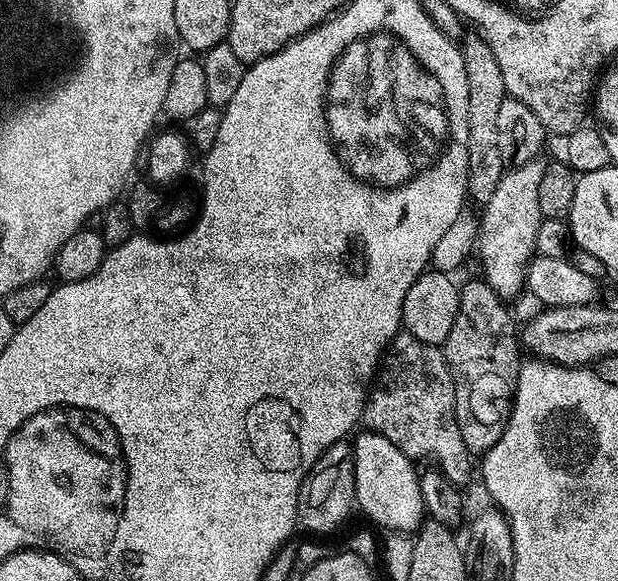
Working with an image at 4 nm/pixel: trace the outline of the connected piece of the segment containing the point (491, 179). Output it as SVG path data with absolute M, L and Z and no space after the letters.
M469 32L461 42L468 86L468 197L484 206L491 200L507 165L499 147L499 111L508 96L503 74L488 43L480 33Z

